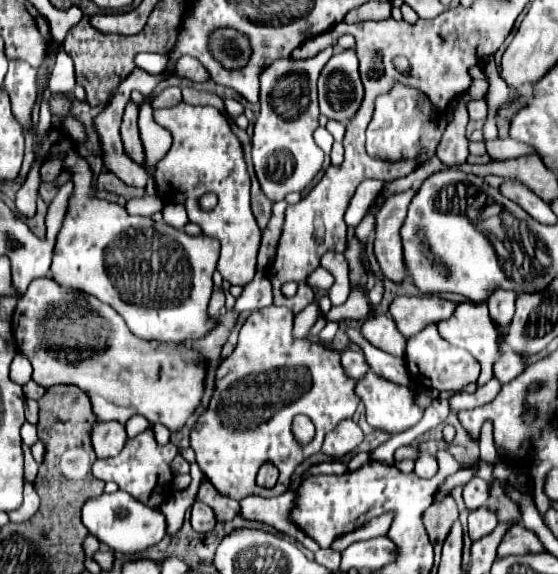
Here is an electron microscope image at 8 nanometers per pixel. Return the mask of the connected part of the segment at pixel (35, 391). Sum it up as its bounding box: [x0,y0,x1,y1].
[23,379,46,401]

